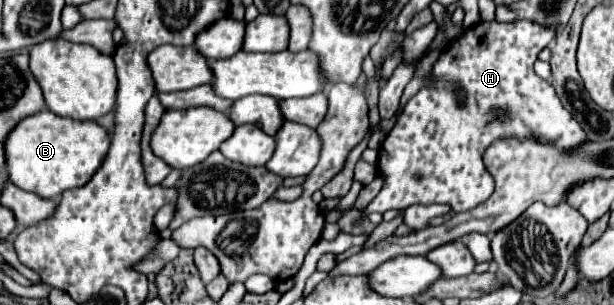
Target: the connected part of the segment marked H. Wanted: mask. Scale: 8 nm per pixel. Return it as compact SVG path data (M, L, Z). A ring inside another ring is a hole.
M530 21L478 23L474 29L466 31L464 37L458 39L464 41L464 45L454 43L454 49L450 49L454 59L438 59L434 63L434 87L420 89L404 105L392 131L386 135L378 153L378 167L386 181L376 199L364 209L364 215L374 211L384 213L388 209L400 211L414 203L450 203L452 211L468 211L470 207L476 207L494 191L490 173L484 169L482 163L482 151L502 135L530 135L554 143L562 149L572 149L580 143L586 143L586 133L582 131L578 121L574 121L572 115L562 107L554 87L534 73L534 61L538 59L538 53L552 39L554 31L550 31L548 27L538 27L538 23ZM452 83L458 83L466 89L464 105L456 103Z

